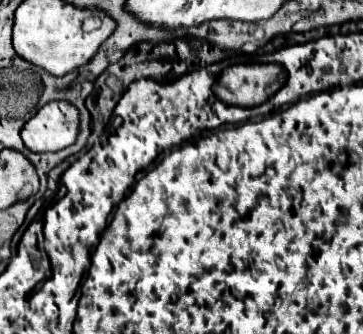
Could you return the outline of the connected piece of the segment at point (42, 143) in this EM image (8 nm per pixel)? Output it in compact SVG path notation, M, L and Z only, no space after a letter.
M54 100L38 110L22 130L22 140L32 152L58 152L72 146L80 132L78 108L66 100Z

